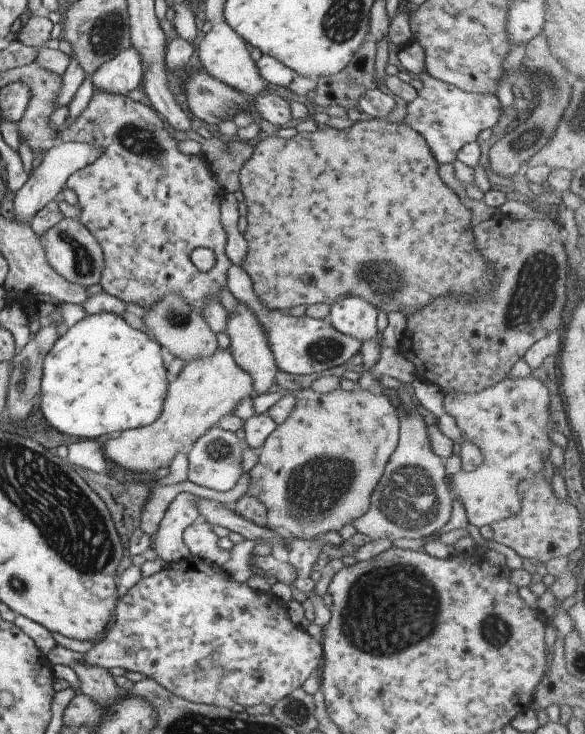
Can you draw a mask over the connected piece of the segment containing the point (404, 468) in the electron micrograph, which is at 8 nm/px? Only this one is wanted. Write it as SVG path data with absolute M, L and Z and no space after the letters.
M399 404L396 415L399 420L397 446L389 454L377 486L373 487L367 512L351 522L356 532L371 540L425 537L440 530L450 517L451 498L445 484L444 460L430 448L427 424L416 408L413 414L407 414Z

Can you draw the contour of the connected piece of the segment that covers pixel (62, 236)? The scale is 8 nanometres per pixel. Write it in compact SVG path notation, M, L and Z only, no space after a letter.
M63 217L40 237L47 264L67 282L77 286L91 286L101 280L103 272L103 254L97 241L83 226L77 218Z

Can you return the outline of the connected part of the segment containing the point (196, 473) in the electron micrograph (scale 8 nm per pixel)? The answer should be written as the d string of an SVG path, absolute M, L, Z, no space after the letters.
M211 426L185 452L187 481L215 492L231 490L241 476L241 450L244 443L234 432Z

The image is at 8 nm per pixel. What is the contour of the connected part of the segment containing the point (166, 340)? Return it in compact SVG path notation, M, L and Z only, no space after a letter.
M167 294L165 298L161 298L161 302L155 302L151 308L144 308L144 312L142 322L147 333L160 346L167 348L174 358L179 358L183 365L197 358L207 358L217 350L215 333L196 310L189 308L187 302L179 294Z

